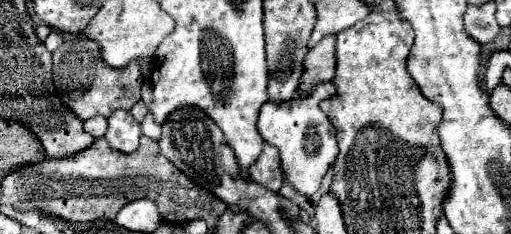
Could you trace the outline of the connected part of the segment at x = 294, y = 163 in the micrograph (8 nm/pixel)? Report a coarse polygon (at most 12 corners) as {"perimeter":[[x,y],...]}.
{"perimeter":[[320,83],[284,105],[264,103],[262,139],[278,147],[284,181],[318,191],[338,155]]}

